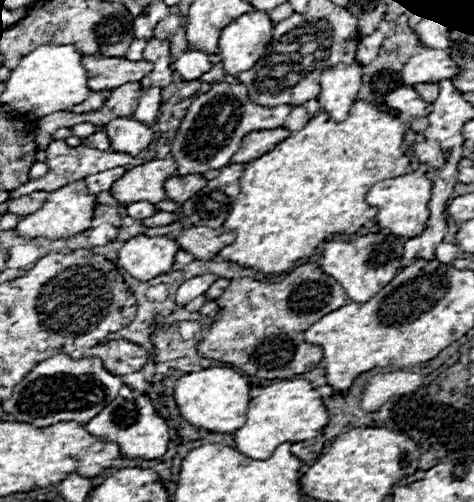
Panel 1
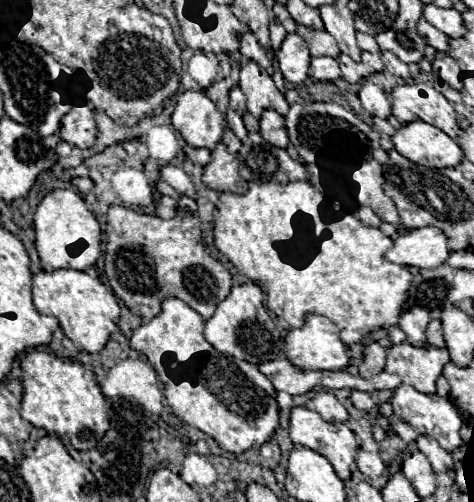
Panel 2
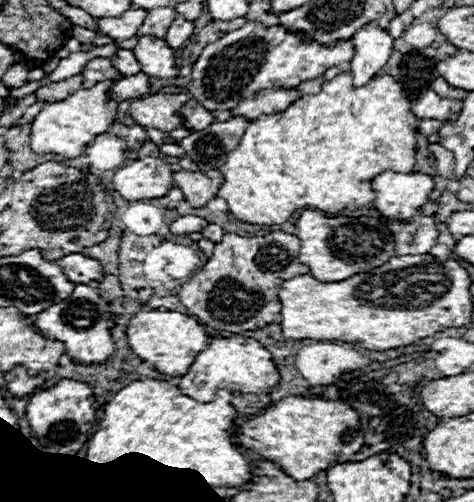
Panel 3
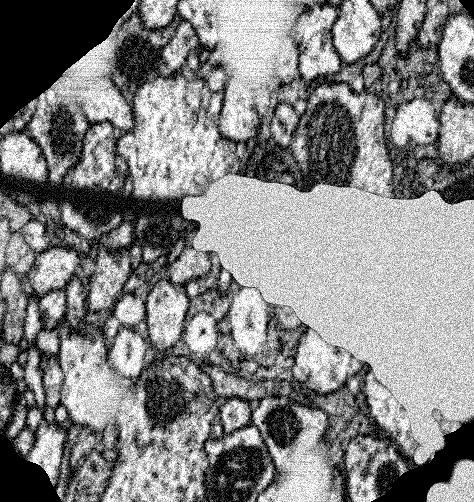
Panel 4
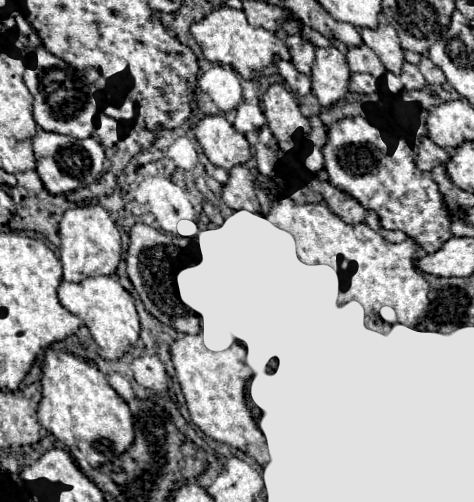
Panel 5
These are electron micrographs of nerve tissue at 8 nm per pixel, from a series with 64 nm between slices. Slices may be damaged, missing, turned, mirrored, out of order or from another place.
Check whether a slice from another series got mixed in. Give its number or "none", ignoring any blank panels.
none

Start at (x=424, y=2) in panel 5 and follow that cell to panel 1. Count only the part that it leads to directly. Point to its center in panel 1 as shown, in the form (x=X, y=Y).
(x=105, y=28)

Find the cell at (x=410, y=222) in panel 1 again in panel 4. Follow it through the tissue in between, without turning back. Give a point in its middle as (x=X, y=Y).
(x=238, y=118)

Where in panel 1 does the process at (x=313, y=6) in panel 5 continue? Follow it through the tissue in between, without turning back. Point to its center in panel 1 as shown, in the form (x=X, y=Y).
(x=95, y=100)

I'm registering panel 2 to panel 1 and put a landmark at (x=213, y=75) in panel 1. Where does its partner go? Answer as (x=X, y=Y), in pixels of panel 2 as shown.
(x=376, y=122)

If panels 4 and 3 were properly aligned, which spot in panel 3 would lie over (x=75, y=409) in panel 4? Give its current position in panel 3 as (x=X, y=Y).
(x=48, y=116)

